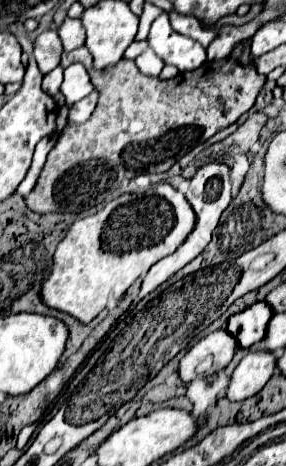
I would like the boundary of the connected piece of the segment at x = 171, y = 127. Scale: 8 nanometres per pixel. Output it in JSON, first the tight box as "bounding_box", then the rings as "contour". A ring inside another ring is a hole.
{"bounding_box":[25,46,265,214],"contour":[[[85,46],[61,54],[61,64],[73,64],[73,62],[79,62],[87,68],[91,82],[99,92],[99,102],[93,116],[85,124],[67,126],[63,134],[57,138],[55,146],[51,148],[35,188],[25,198],[27,208],[37,214],[89,210],[93,206],[111,200],[113,192],[121,186],[123,180],[131,180],[133,176],[143,172],[167,172],[183,154],[209,140],[215,132],[231,126],[233,122],[237,122],[241,114],[251,110],[259,90],[265,84],[265,76],[261,76],[255,70],[255,64],[241,66],[235,58],[209,62],[205,64],[203,72],[195,70],[195,72],[179,74],[171,80],[159,80],[141,74],[133,60],[121,60],[105,70],[95,70],[91,64],[91,54]]]}

